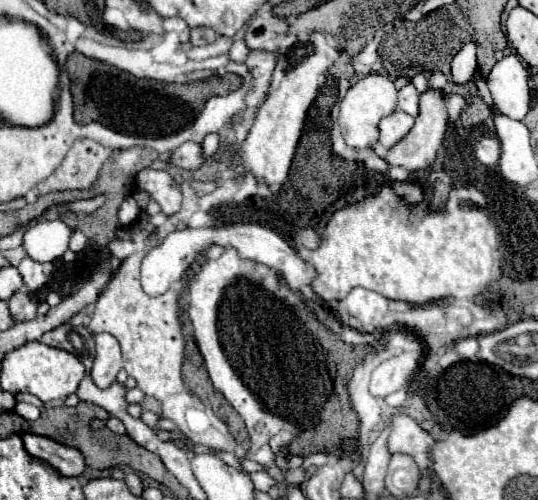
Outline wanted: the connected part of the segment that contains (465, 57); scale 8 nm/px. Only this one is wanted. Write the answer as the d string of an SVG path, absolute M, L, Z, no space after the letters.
M465 43L459 53L453 57L451 61L451 71L453 71L453 81L455 83L465 83L469 79L473 79L477 69L477 61L475 61L475 45L473 43Z

